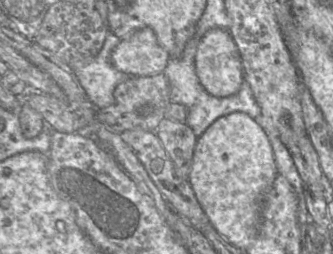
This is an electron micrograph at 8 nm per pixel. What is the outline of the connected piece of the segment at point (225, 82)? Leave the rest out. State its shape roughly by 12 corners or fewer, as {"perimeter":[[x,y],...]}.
{"perimeter":[[229,31],[201,38],[195,72],[215,97],[239,91],[242,59]]}

